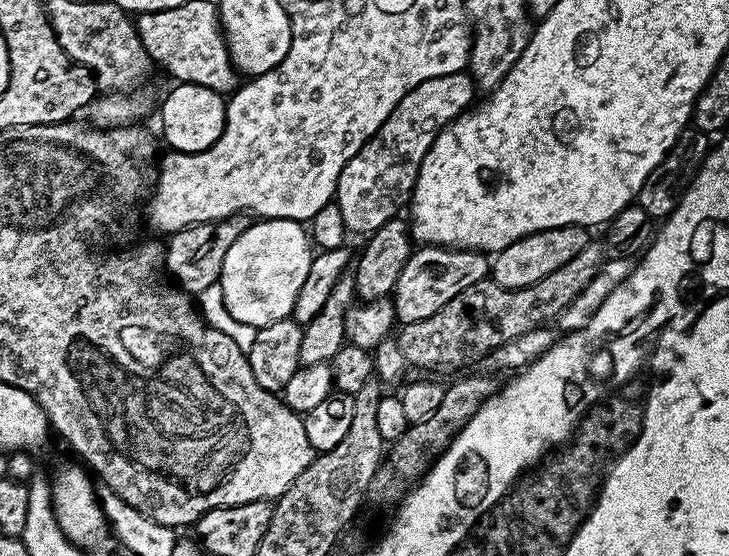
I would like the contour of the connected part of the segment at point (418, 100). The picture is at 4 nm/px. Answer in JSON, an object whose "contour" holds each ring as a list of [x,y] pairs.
{"contour":[[[467,71],[455,72],[414,86],[414,90],[394,106],[390,118],[386,118],[366,146],[346,162],[346,170],[342,170],[338,178],[334,203],[342,212],[349,233],[371,234],[387,220],[397,219],[399,212],[396,211],[409,203],[426,150],[430,150],[436,135],[477,99],[477,90],[476,81]]]}

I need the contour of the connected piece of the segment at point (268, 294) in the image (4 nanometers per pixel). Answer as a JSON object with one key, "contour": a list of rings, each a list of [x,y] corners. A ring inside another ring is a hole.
{"contour":[[[266,220],[249,223],[244,233],[226,250],[218,283],[222,286],[224,305],[251,328],[265,328],[291,317],[296,301],[298,272],[292,269],[291,220]]]}

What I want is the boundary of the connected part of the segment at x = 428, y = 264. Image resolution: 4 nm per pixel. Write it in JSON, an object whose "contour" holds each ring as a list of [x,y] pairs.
{"contour":[[[434,244],[417,247],[410,254],[402,274],[391,294],[392,305],[396,310],[397,321],[401,325],[422,322],[430,314],[438,314],[450,298],[458,298],[462,290],[482,282],[490,272],[490,260],[485,253],[471,252],[465,248],[441,248]]]}

